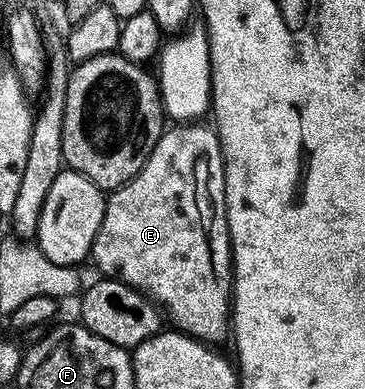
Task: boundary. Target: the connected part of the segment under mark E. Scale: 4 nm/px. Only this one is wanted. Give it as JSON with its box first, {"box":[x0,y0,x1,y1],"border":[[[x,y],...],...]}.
{"box":[91,124,233,344],"border":[[[173,124],[173,127],[154,144],[153,150],[148,151],[143,168],[130,182],[124,182],[119,189],[112,191],[105,199],[105,215],[103,224],[93,241],[91,262],[101,269],[100,273],[106,278],[116,278],[118,282],[126,282],[128,286],[134,286],[139,293],[153,299],[158,307],[167,315],[174,327],[182,334],[197,339],[206,344],[217,344],[221,337],[228,335],[231,330],[231,291],[233,289],[233,263],[225,260],[213,267],[213,250],[209,247],[209,233],[213,230],[213,198],[209,195],[209,178],[213,182],[220,183],[225,177],[225,167],[221,157],[221,142],[217,138],[217,131],[212,125],[197,126],[201,124]]]}

